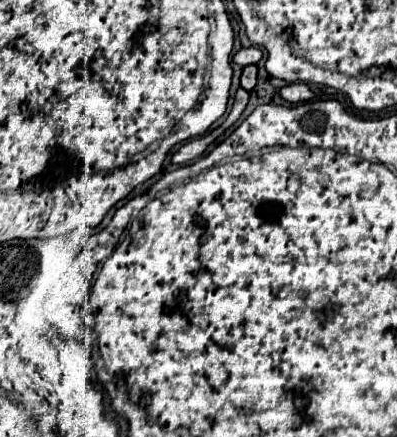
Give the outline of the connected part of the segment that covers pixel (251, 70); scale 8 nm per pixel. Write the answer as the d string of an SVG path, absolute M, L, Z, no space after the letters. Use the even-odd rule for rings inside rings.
M255 64L245 66L243 68L243 74L241 74L241 86L245 90L251 90L255 86L255 82L257 82L257 66Z

